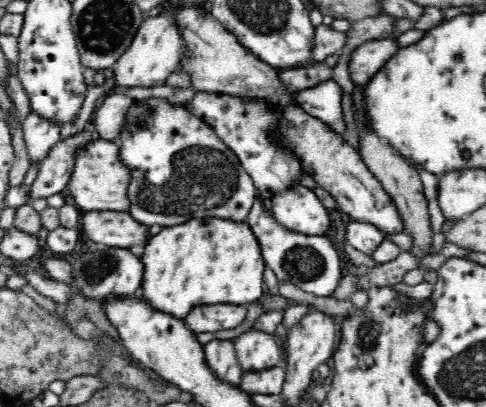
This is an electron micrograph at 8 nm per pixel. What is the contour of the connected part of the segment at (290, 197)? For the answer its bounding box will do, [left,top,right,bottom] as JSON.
[270,184,329,235]

